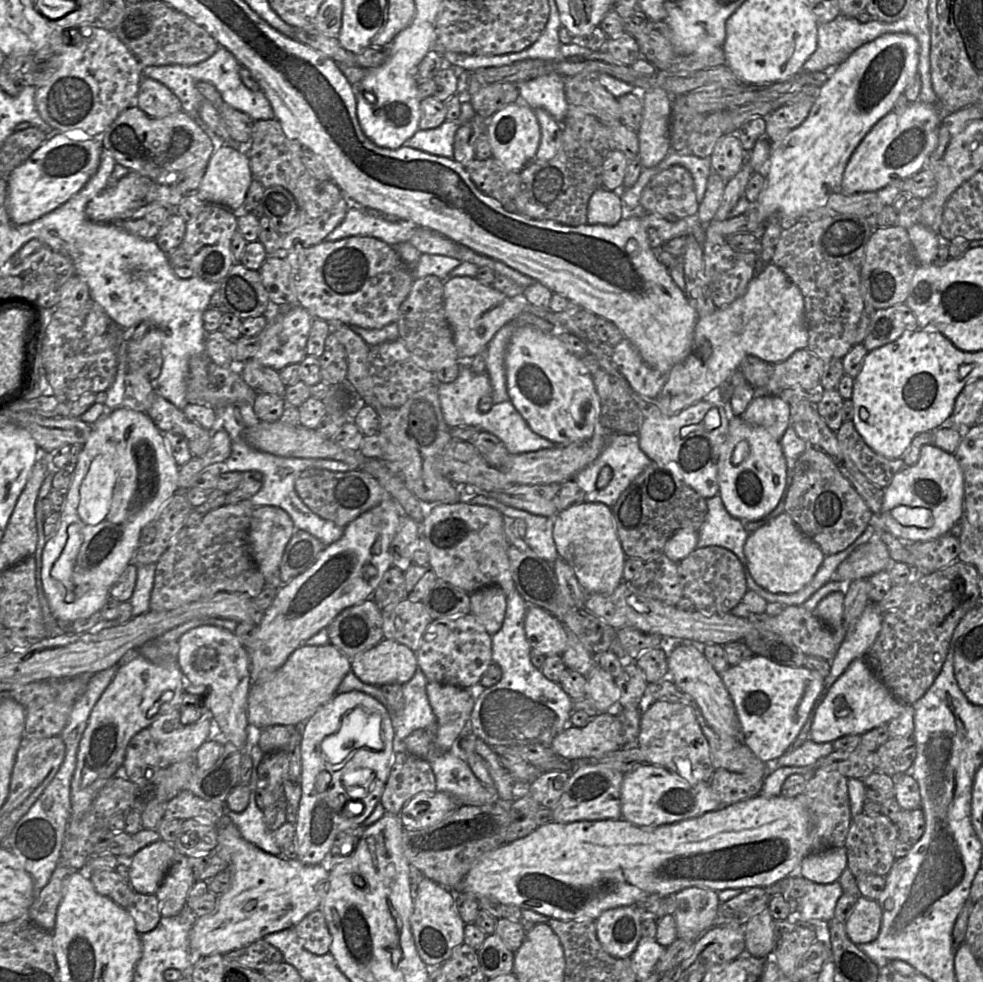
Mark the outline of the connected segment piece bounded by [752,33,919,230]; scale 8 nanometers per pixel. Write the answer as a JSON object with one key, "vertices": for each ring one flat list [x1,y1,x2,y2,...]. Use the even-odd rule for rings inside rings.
{"vertices":[[886,33,853,51,845,61,832,69,827,82,820,87,807,118,772,146,765,173,765,187,755,205,767,221,776,217,783,230,793,226,803,215,823,207,832,194,841,192,846,164,865,135,885,115,893,110,897,98,918,76,919,44,907,33]]}

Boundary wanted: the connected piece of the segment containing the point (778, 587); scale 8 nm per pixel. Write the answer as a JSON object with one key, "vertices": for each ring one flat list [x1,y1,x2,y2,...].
{"vertices":[[785,512,751,532,744,544,747,569,754,581,773,594,793,594,815,576,824,558,820,547,803,534]]}

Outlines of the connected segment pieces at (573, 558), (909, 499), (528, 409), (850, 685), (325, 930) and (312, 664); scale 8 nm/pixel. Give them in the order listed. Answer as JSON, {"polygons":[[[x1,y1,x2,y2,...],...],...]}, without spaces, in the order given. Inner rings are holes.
{"polygons":[[[583,502,558,512,554,517,553,538,558,556,573,568,588,593,611,594,624,580,627,556,617,534,612,509,607,505]],[[934,444,922,446,916,464,905,467,896,473,891,483,884,489,882,514,890,532,905,543,916,543,934,540,959,523,965,515,964,474,955,454,948,453]],[[533,326,518,327,507,347,505,371,509,400,533,432,556,445,581,443,593,437,602,406,593,377,556,335]],[[861,657,850,664,813,709,809,739,816,743,832,743,847,735,861,736,871,729,888,724,901,714,903,708,904,704,874,674,865,657]],[[320,908,309,913,293,928,304,949,316,955,330,952,332,936]],[[330,643,300,646,283,666,273,672,263,672,252,683,247,700,248,723,260,729,279,724,301,727,335,696,342,679,351,670,351,658]]]}

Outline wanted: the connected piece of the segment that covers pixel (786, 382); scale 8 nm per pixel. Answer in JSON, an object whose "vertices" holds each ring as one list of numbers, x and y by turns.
{"vertices":[[807,348,798,349,788,359,772,365,768,384,754,388,755,397,776,394,786,388,801,388,805,391,817,386,823,375,825,362]]}

